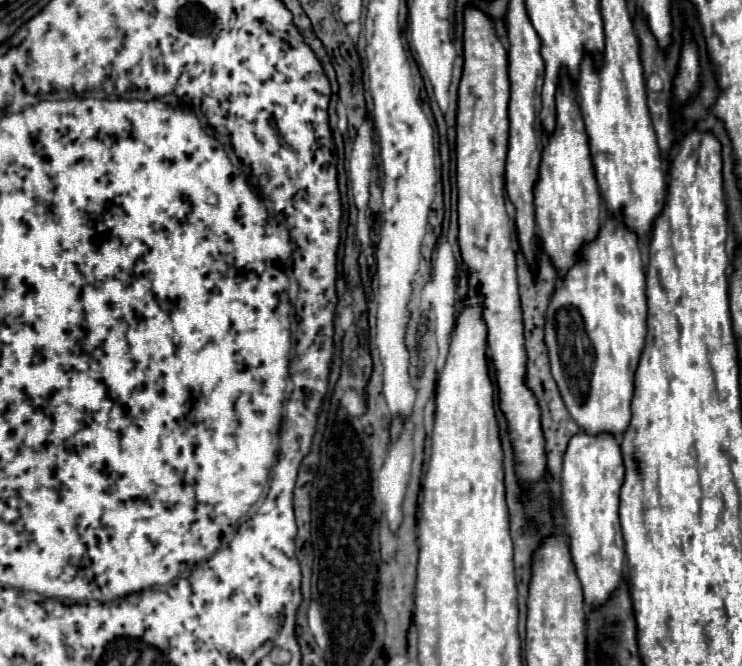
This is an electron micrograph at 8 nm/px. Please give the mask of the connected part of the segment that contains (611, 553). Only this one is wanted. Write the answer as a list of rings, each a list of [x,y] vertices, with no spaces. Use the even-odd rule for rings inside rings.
[[[578,431],[564,453],[564,467],[562,467],[562,505],[566,513],[566,533],[570,541],[570,553],[578,571],[578,579],[584,589],[584,601],[600,605],[604,603],[610,593],[620,585],[622,571],[624,571],[624,539],[620,529],[620,487],[624,483],[624,463],[622,453],[616,437],[612,433],[586,433]]]

